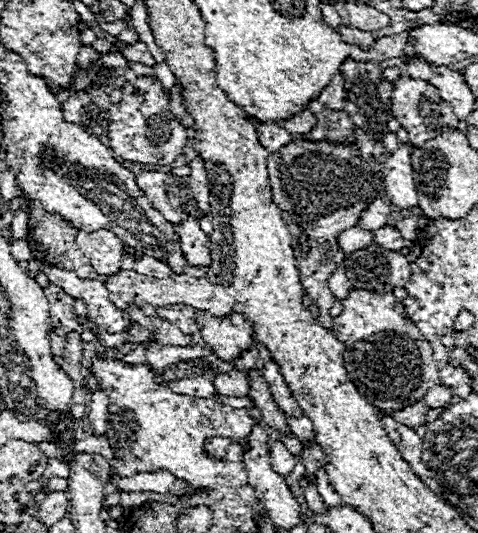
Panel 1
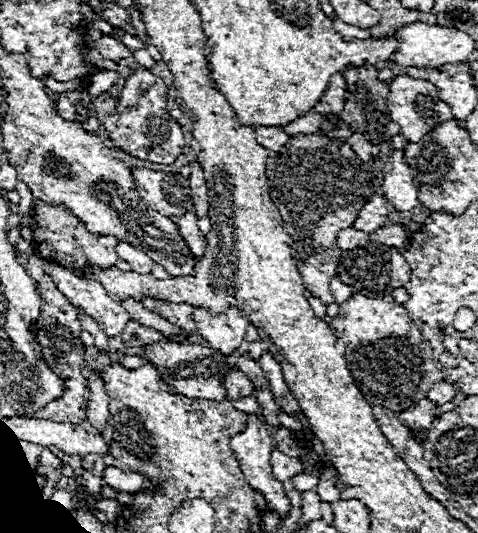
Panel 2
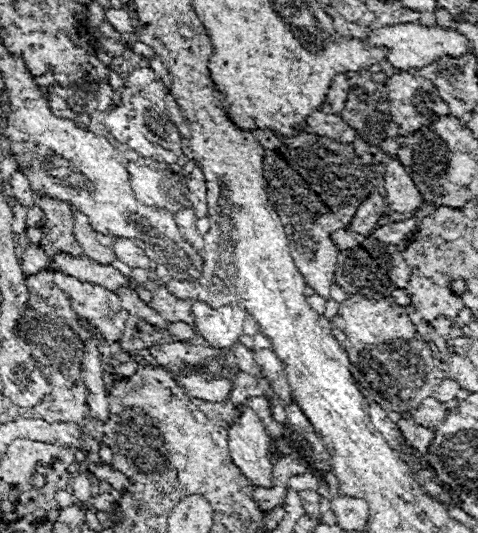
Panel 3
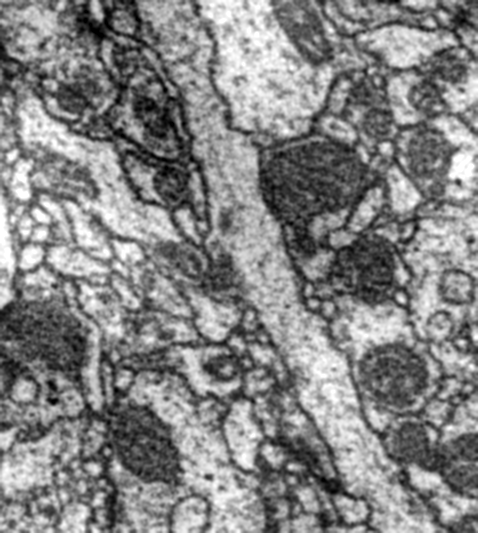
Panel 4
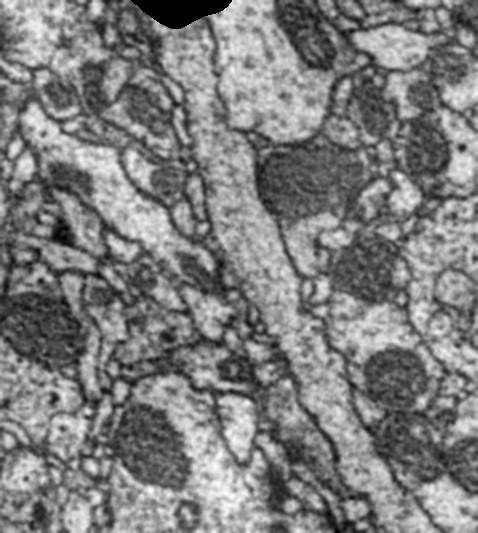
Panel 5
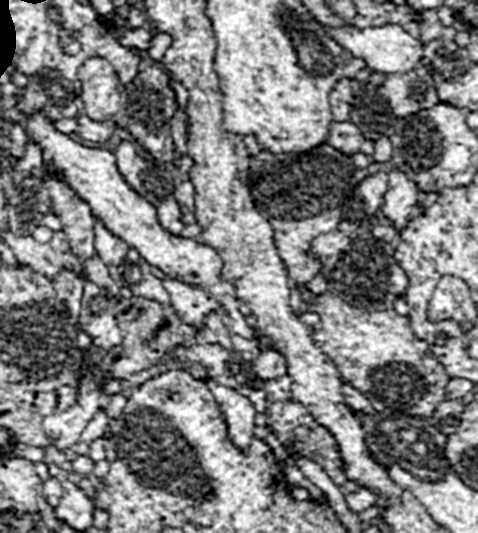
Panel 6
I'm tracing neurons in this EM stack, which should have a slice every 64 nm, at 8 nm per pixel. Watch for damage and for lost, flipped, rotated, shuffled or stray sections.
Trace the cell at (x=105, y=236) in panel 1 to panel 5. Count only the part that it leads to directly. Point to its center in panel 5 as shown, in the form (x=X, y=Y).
(x=88, y=230)

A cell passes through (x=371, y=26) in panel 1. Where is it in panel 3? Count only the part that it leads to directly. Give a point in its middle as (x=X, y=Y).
(x=344, y=0)

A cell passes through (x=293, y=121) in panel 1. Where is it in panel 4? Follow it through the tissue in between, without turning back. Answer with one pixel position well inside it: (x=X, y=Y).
(x=333, y=127)

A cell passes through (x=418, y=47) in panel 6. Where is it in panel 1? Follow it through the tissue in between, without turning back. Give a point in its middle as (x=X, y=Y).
(x=444, y=45)

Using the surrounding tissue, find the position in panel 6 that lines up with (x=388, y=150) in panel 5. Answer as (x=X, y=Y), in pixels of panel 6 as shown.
(x=385, y=149)

